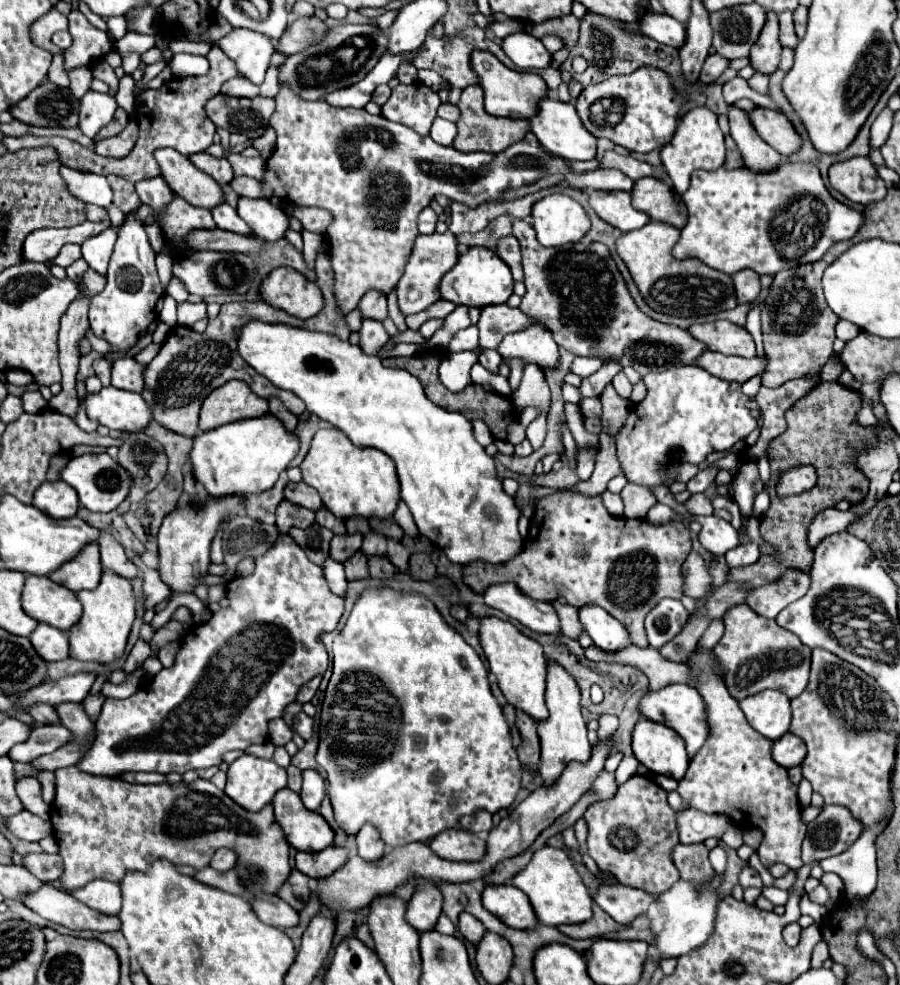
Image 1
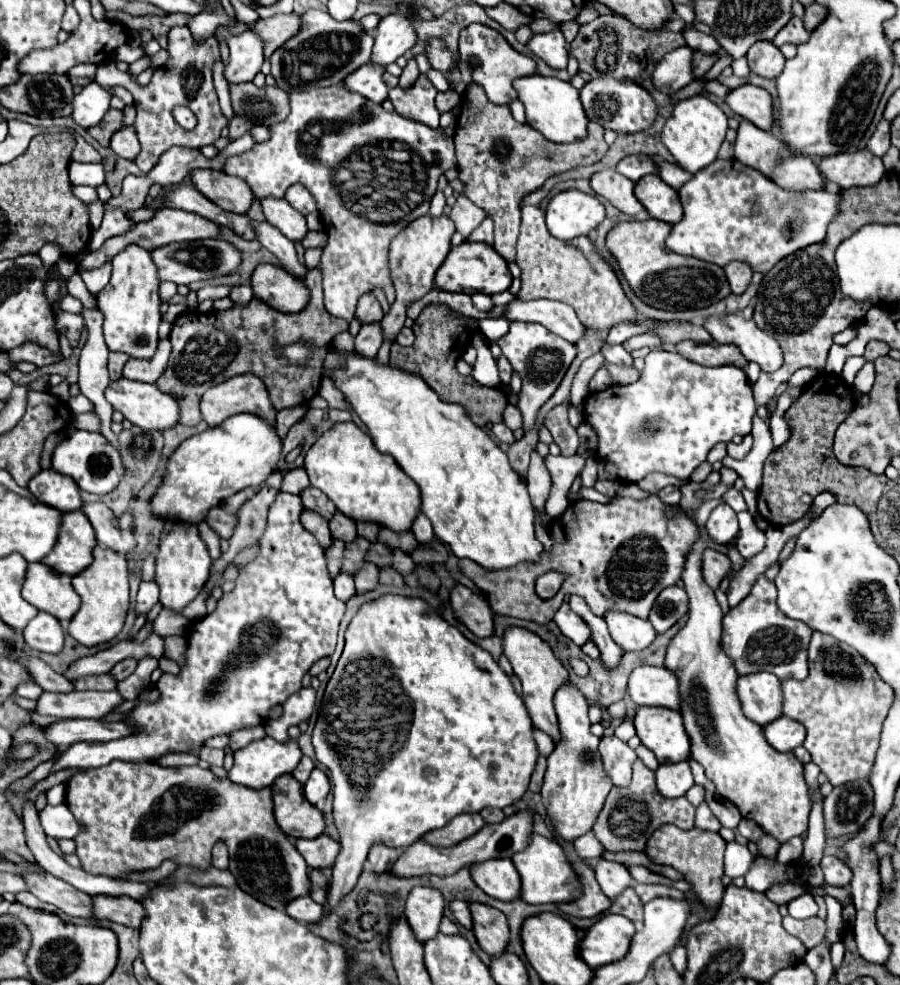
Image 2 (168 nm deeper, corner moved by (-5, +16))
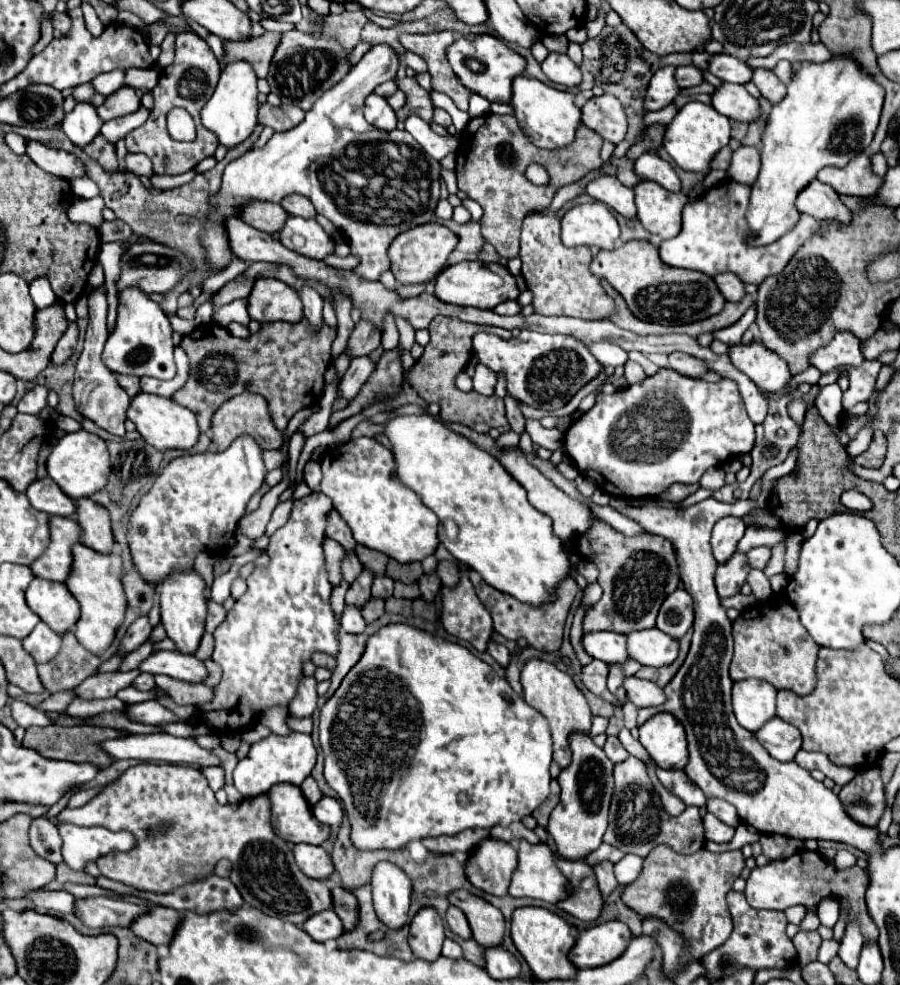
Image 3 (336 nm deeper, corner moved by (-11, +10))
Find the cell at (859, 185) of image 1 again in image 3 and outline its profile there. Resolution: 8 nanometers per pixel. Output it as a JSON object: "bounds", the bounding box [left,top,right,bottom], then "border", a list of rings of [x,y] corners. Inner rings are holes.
{"bounds":[818,152,882,198],"border":[[[862,152],[856,158],[852,158],[844,168],[824,168],[824,170],[820,170],[818,180],[822,184],[832,186],[838,194],[868,198],[868,196],[876,194],[882,178],[872,174],[870,158]]]}

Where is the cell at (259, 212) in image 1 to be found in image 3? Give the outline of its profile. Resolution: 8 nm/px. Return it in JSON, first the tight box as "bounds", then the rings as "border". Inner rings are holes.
{"bounds":[280,216,334,260],"border":[[[290,216],[286,226],[280,232],[280,242],[302,256],[324,260],[326,256],[334,254],[334,240],[324,232],[324,228],[314,220]]]}

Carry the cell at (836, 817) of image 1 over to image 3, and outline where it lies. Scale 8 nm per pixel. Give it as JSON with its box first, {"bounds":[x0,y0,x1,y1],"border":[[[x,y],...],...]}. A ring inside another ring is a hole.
{"bounds":[838,766,884,826],"border":[[[878,766],[848,782],[838,794],[846,812],[864,826],[876,826],[884,812],[884,784]]]}

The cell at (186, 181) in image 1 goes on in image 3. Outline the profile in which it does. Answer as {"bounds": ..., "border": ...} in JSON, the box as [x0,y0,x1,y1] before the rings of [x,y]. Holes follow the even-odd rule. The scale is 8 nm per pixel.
{"bounds":[242,202,288,234],"border":[[[252,202],[244,206],[242,220],[266,234],[276,234],[284,228],[284,222],[288,220],[288,212],[284,212],[280,204]]]}

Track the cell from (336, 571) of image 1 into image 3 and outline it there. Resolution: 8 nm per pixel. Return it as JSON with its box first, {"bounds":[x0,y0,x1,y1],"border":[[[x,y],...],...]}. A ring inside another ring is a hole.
{"bounds":[342,606,366,634],"border":[[[346,606],[344,614],[342,614],[342,632],[346,634],[362,634],[366,628],[366,622],[360,614],[360,610],[356,610],[354,606]]]}

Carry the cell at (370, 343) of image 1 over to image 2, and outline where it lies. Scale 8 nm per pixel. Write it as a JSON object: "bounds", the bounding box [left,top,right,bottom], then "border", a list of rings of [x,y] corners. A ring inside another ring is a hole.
{"bounds":[354,322,382,356],"border":[[[380,322],[362,324],[362,328],[356,336],[354,350],[364,352],[366,356],[376,356],[380,346],[382,346],[382,326],[380,326]]]}

